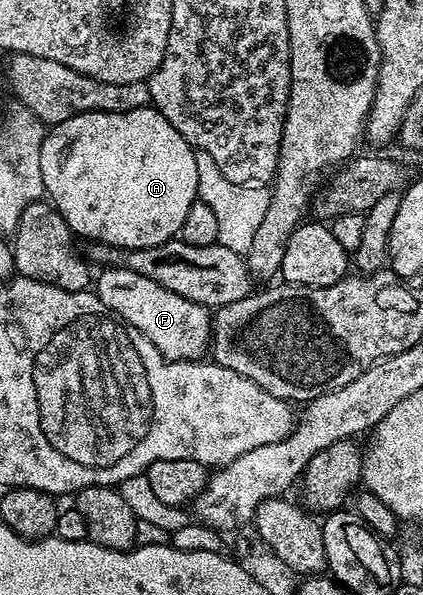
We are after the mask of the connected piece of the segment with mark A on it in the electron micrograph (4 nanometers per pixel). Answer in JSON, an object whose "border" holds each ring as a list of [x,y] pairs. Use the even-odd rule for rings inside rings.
{"border":[[[151,105],[136,108],[130,112],[86,112],[74,116],[65,122],[57,122],[44,135],[42,144],[42,180],[44,181],[45,195],[50,199],[56,211],[66,220],[72,229],[73,235],[84,238],[93,238],[96,244],[119,247],[125,252],[138,249],[153,249],[175,239],[182,228],[182,220],[186,220],[186,212],[190,212],[190,204],[198,201],[198,166],[196,164],[196,150],[181,134],[161,116],[159,110]]]}

